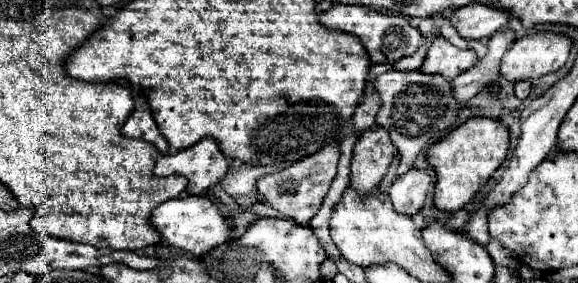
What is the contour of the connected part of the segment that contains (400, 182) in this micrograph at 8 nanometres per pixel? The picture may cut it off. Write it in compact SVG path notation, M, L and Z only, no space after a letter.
M409 170L401 178L397 178L389 190L389 198L393 200L393 208L399 214L415 216L427 198L431 178L423 170Z

